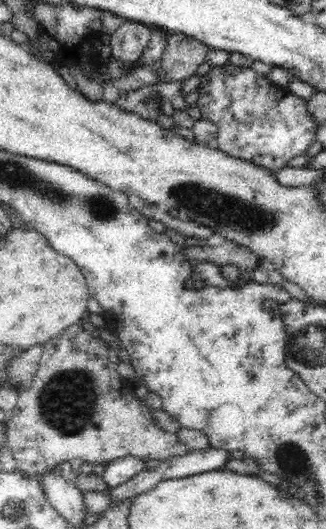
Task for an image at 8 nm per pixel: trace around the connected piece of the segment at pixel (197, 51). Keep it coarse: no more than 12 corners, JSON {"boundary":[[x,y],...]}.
{"boundary":[[170,32],[161,57],[166,81],[186,81],[210,47]]}

